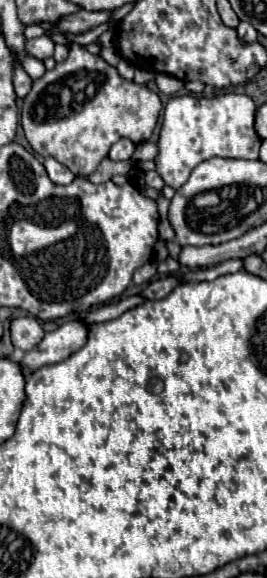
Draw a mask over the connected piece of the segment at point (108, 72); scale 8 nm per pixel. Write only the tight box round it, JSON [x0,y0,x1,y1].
[20,43,162,175]

